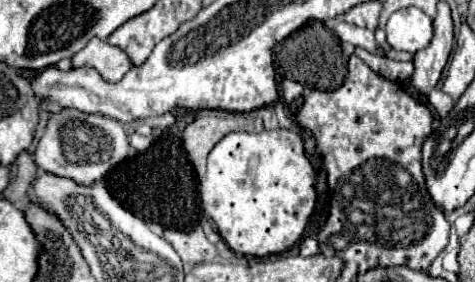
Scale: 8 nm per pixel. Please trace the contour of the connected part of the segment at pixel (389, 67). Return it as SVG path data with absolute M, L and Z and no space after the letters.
M355 47L355 55L359 55L373 71L377 71L379 75L383 75L391 81L405 81L407 77L413 75L415 69L413 61L391 61L381 55L373 55L361 47Z

